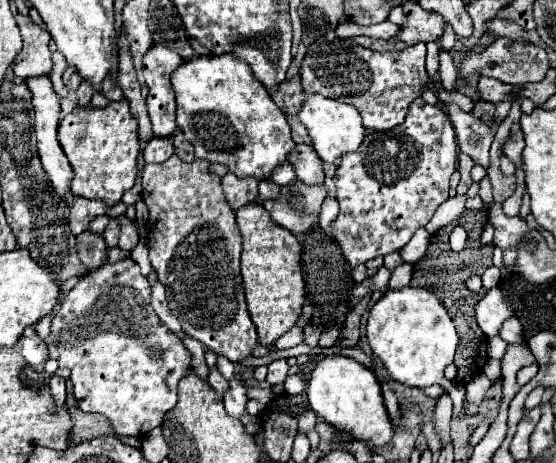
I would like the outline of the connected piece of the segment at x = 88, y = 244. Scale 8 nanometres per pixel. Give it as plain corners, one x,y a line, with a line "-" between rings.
90,231
82,233
76,237
78,239
78,255
80,255
80,261
88,267
88,269
98,269
100,265
106,263
106,257
108,257
108,249
106,249
106,243
100,235
94,235

